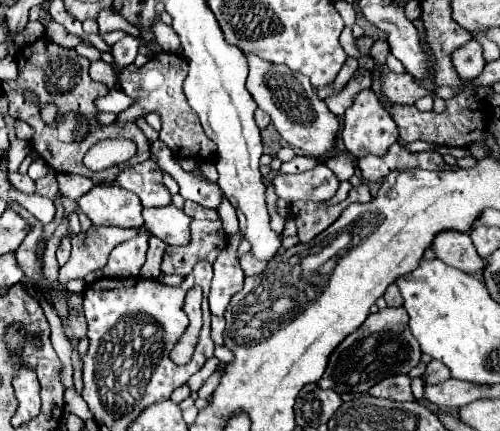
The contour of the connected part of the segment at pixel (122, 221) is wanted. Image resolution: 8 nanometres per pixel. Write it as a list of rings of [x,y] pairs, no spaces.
[[[115,184],[95,186],[79,198],[79,208],[95,226],[137,228],[143,224],[143,206],[139,198]]]

